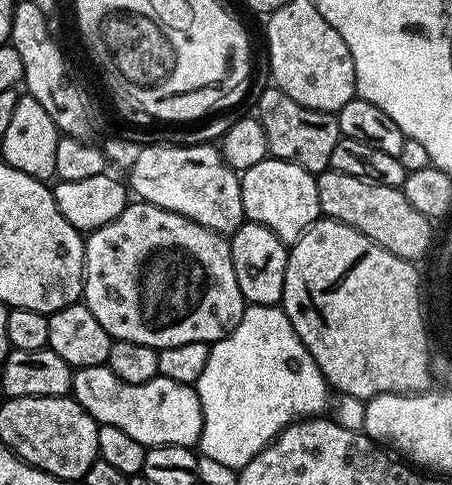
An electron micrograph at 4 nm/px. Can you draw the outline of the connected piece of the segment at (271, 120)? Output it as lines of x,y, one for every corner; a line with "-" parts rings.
268,86
268,90
259,94
257,111
259,123
265,128
266,139
269,140
268,155
297,164
313,175
322,174
330,167
333,148
337,148
341,137
338,117
329,112
305,108
278,86

